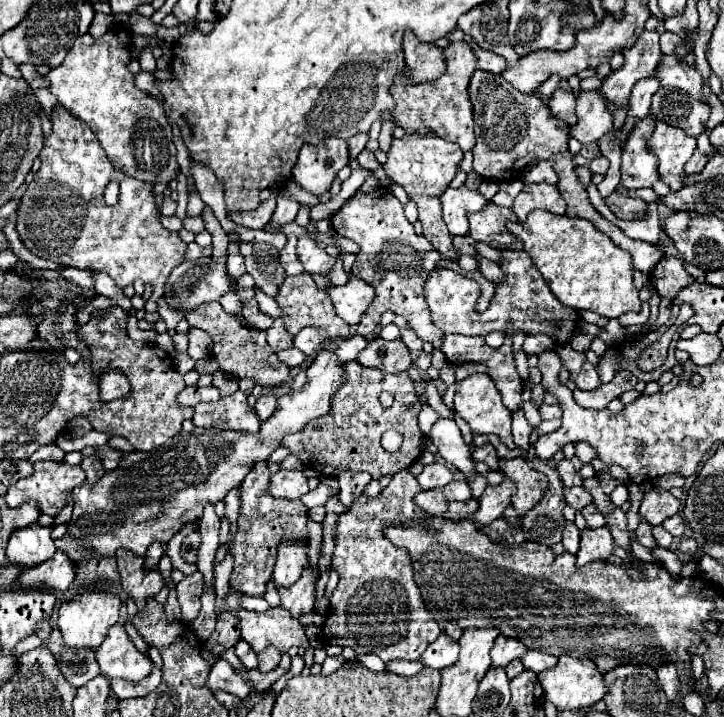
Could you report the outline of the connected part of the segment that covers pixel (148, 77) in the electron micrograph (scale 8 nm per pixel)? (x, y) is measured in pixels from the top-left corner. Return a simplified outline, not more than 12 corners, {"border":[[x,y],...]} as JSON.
{"border":[[146,71],[135,75],[135,84],[158,99],[163,99],[154,84],[154,76]]}

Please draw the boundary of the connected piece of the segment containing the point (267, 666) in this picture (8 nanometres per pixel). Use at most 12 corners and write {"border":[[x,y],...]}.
{"border":[[267,647],[257,655],[259,671],[269,673],[279,665],[281,653]]}

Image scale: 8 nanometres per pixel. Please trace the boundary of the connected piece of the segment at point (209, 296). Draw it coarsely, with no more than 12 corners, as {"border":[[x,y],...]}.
{"border":[[211,207],[211,257],[183,261],[165,283],[165,301],[185,313],[235,293],[227,233]]}

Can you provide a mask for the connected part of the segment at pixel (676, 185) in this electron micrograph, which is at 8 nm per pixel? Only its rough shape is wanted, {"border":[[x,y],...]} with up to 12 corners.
{"border":[[655,119],[647,149],[659,175],[681,189],[683,165],[697,141],[681,127]]}

